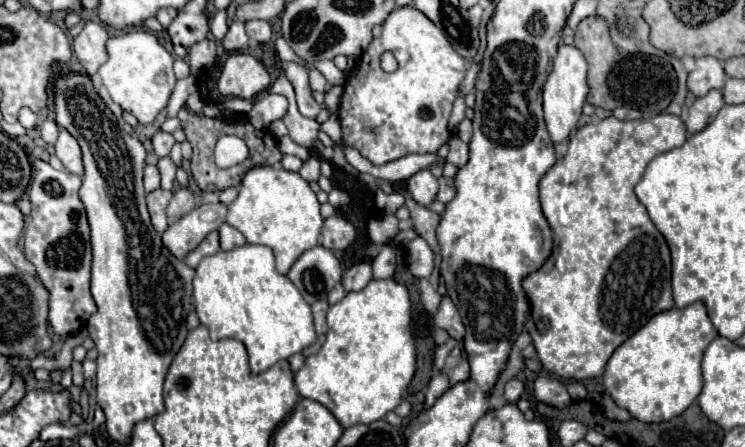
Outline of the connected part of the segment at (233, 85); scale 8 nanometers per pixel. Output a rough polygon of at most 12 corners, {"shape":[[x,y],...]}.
{"shape":[[230,54],[218,78],[222,96],[254,98],[270,86],[250,54]]}

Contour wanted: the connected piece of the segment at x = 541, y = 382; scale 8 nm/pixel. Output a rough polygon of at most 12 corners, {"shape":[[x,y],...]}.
{"shape":[[540,376],[534,380],[536,400],[556,408],[572,402],[564,382]]}

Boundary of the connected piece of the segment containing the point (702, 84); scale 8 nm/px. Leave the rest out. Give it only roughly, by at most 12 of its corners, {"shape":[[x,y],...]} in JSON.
{"shape":[[712,56],[696,58],[688,90],[704,96],[722,88],[724,64]]}

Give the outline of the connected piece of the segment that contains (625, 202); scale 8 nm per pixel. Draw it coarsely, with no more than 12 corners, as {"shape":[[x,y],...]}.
{"shape":[[674,114],[578,128],[540,180],[552,253],[524,290],[564,380],[674,306],[636,198]]}

